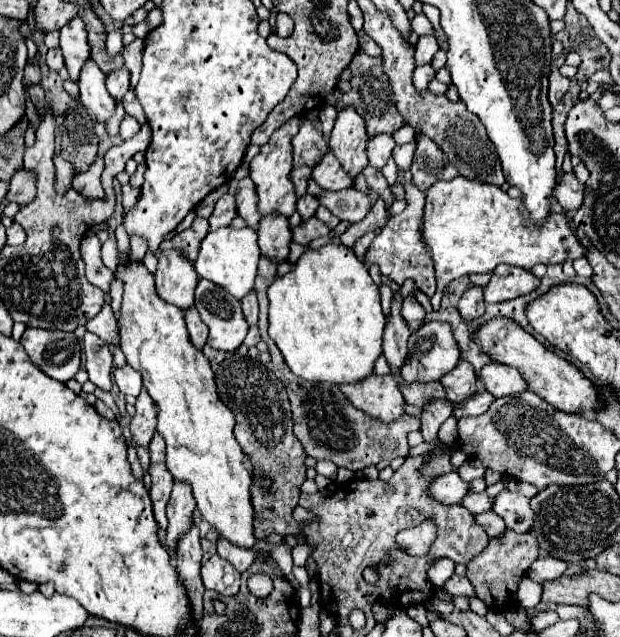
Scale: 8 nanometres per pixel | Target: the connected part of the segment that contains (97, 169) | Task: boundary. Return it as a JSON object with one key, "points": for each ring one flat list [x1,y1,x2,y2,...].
{"points":[[96,156,94,164,86,172,74,176,72,186,76,188,76,192,80,192,88,200,104,198,104,190,102,190,102,184,100,184,102,170,104,170,104,158,102,156]]}

